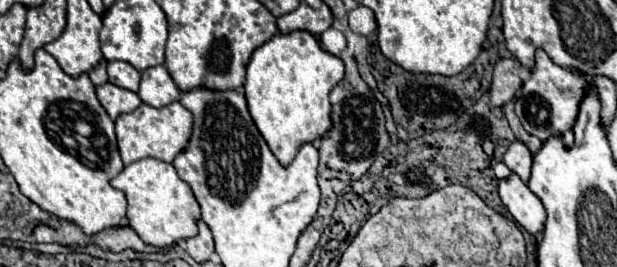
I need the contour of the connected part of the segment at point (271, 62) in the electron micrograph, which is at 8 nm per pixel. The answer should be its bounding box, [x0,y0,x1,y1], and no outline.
[244,30,344,164]

